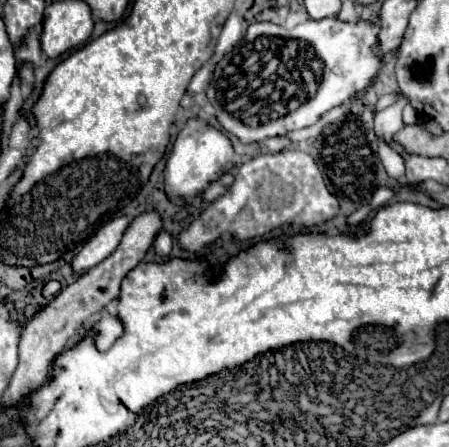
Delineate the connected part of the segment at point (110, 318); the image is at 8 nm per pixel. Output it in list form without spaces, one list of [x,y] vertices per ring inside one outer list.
[[[104,307],[98,313],[98,319],[86,327],[84,337],[90,337],[96,349],[108,349],[118,337],[122,337],[122,333],[124,333],[124,325],[118,319],[118,315],[114,315],[108,307]]]

